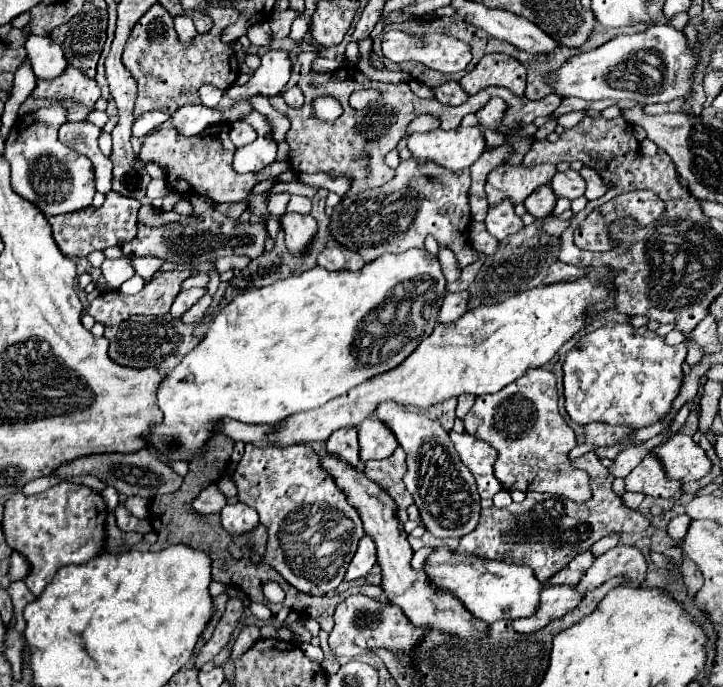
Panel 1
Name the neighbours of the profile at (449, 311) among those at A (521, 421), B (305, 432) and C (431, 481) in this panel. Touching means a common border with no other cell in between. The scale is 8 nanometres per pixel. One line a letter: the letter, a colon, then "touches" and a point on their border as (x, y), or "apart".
A: apart
B: touches (453, 321)
C: apart

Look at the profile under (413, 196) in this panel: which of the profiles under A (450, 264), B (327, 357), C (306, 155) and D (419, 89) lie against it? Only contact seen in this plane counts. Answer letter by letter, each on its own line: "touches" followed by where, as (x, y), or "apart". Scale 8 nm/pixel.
A: touches (453, 254)
B: touches (395, 253)
C: touches (373, 188)
D: apart

